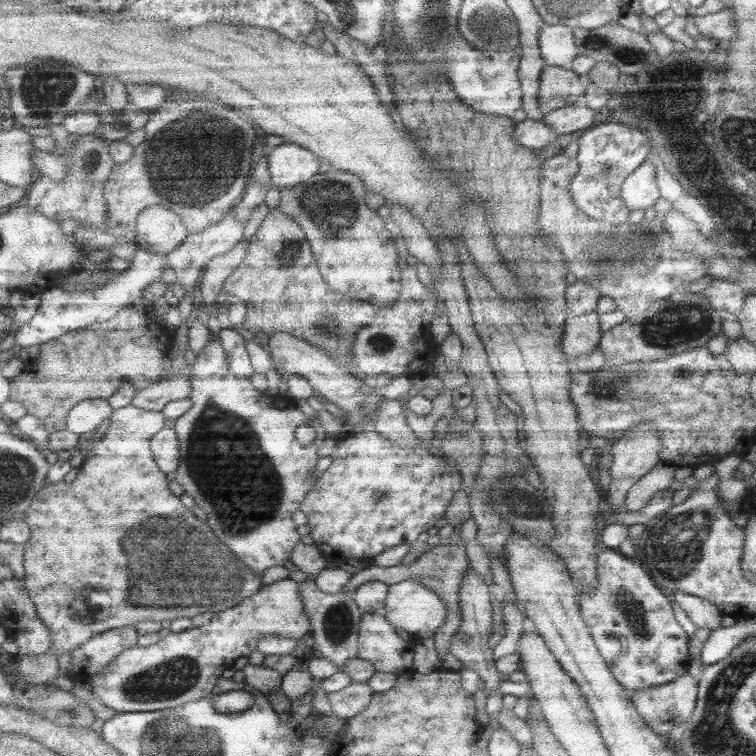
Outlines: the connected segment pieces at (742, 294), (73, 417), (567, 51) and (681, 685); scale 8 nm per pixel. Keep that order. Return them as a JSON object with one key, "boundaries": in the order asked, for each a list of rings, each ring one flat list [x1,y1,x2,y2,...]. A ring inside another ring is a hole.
{"boundaries":[[[713,280,711,286,703,292,703,296,707,300,711,300,713,308,721,310,721,312,729,312,729,314,739,314,743,310,743,304,745,304,745,298,749,296,749,292,737,284,723,284,721,280]],[[87,400,87,402,79,402,79,406,75,406,67,418,67,430,81,436,81,434,93,434,95,430,105,422,111,420,113,416,113,408,107,400]],[[545,24,541,30,541,54,547,66,559,66,565,70,573,68,573,60,579,54,575,44,575,34,571,26,549,26]],[[689,672,675,682,637,692,633,702,643,720,661,736,685,724,699,706,699,680]]]}

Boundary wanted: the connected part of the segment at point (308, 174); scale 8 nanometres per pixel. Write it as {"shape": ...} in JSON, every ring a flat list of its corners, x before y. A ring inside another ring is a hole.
{"shape":[[283,144,269,150,271,182,277,190,295,188,321,172,323,158,297,144]]}

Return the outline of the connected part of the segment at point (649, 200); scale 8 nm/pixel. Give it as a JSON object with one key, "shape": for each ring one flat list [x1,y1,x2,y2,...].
{"shape":[[647,160,623,184,623,200,633,210,641,210,641,208,655,206,659,198,661,198,661,188,659,188,659,182,657,182,655,164]]}

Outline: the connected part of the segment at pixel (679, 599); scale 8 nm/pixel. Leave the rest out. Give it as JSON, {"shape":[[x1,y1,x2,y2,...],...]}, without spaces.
{"shape":[[677,592,673,596,673,600,691,616,691,622,697,628,711,628,711,630,719,630,719,622,723,618,721,610,717,604,701,598,701,596,693,596,693,594,685,594,685,592]]}

